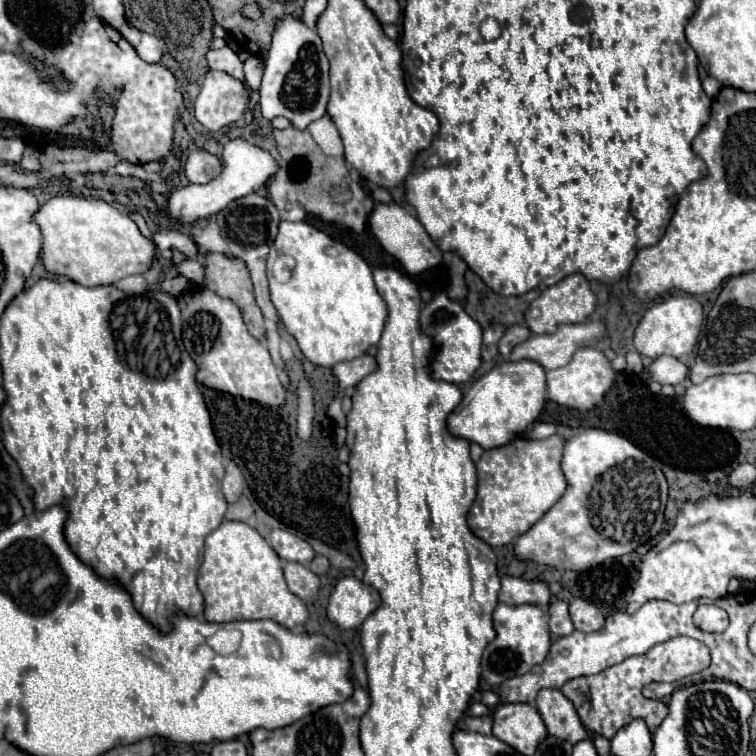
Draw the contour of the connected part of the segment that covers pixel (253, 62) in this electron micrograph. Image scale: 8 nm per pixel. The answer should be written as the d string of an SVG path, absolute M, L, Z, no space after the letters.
M251 56L251 58L245 62L245 82L247 82L247 86L249 86L251 90L257 90L257 88L259 88L261 74L263 74L261 58Z

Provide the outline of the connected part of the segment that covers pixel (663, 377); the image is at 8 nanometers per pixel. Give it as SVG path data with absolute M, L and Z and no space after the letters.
M661 356L661 358L653 360L653 364L649 366L649 370L645 374L651 380L657 380L659 384L677 386L689 376L689 368L681 360L677 360L673 356Z

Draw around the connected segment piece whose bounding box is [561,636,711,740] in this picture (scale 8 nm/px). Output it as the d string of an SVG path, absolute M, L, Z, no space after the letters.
M677 636L669 642L657 644L653 650L649 650L649 654L643 656L633 656L627 658L621 664L615 664L607 670L603 670L601 674L595 676L581 676L575 680L569 680L561 692L575 704L575 710L583 722L583 726L599 736L605 738L613 738L613 734L629 724L633 718L645 718L647 726L651 728L651 732L663 722L665 714L669 714L667 706L659 700L649 700L641 694L645 684L651 682L675 682L681 680L685 676L697 674L701 670L705 670L711 664L711 654L709 648L693 638L685 638L685 636Z

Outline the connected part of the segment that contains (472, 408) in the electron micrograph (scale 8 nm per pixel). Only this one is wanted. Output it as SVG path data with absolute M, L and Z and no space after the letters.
M533 360L501 362L487 374L477 378L465 392L461 404L449 414L447 426L453 436L477 442L483 450L491 450L509 442L515 434L523 432L531 422L537 420L545 406L547 382L545 368Z

